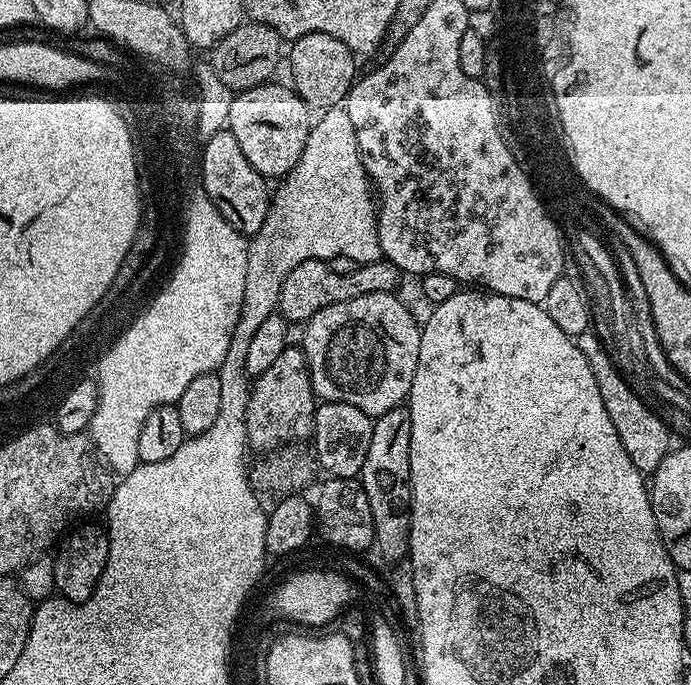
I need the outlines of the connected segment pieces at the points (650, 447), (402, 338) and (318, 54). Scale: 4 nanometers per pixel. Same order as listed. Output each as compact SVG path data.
M584 331L582 335L575 337L575 342L578 350L586 354L590 370L594 370L594 382L598 382L598 394L602 394L602 406L606 406L606 414L610 414L610 422L614 422L614 430L618 430L618 438L622 438L622 446L626 446L626 454L630 454L630 462L634 462L634 466L638 466L638 470L642 473L655 473L673 447L674 436L665 417L659 416L645 404L640 395L626 383L614 366L610 354L606 354L595 331Z
M379 292L354 298L350 302L338 302L315 312L303 325L304 356L308 359L312 389L321 401L346 402L350 406L358 406L358 410L373 418L399 408L407 401L420 361L422 328L419 323L416 325L411 310L398 297L390 292Z
M323 32L306 34L291 45L292 80L294 91L304 99L309 109L327 110L343 105L348 98L348 91L358 79L356 72L357 57L338 38Z

